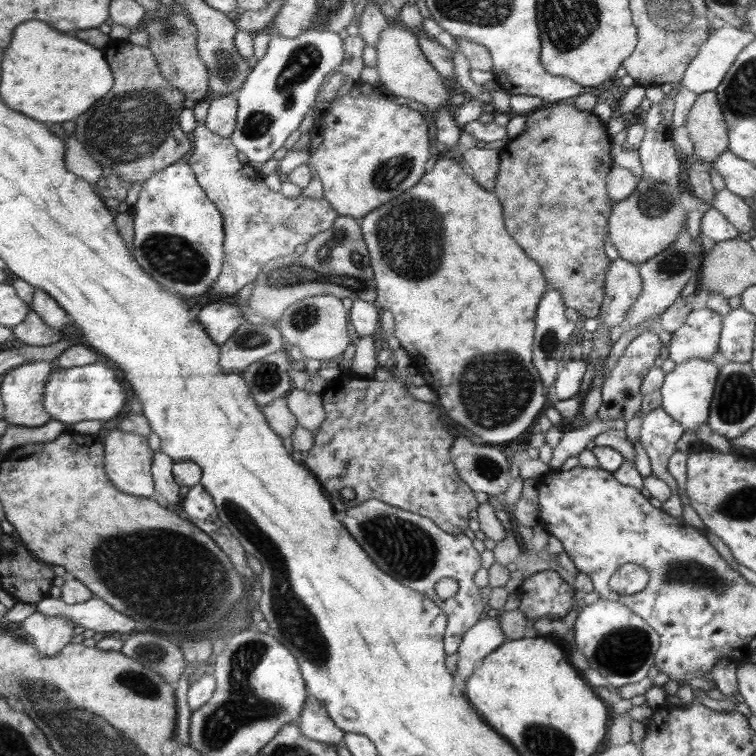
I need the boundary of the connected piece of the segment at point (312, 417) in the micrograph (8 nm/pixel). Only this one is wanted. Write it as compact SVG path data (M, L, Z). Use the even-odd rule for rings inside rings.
M293 388L287 394L286 402L299 426L311 430L314 434L318 432L325 420L321 395Z

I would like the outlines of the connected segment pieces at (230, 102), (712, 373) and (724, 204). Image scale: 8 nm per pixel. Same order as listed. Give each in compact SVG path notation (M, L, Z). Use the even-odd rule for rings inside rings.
M218 95L206 115L206 128L223 138L231 138L236 130L238 100L236 95Z
M692 358L680 364L676 363L669 373L665 373L661 387L662 409L672 419L680 422L681 427L686 431L696 432L696 427L706 425L719 372L718 366L713 361L702 358Z
M729 190L716 191L711 207L718 210L738 232L748 232L754 228L752 210L748 203Z

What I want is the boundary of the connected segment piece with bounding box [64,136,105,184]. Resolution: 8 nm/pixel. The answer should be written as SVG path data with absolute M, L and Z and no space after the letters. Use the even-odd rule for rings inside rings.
M74 136L65 140L65 168L75 176L96 184L105 175L103 167L84 149Z

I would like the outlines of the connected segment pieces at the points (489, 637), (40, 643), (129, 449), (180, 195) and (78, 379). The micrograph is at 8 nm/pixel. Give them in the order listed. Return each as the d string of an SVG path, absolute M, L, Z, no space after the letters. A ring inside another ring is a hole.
M498 617L484 618L476 622L464 635L458 648L457 672L461 679L468 680L478 662L499 648L508 639L503 634Z
M36 611L24 620L23 628L39 654L51 658L71 642L75 625L67 616L47 616Z
M116 429L104 437L103 443L105 446L104 471L106 471L108 479L114 483L116 488L137 497L150 498L155 494L154 479L151 471L155 452L150 449L147 437Z
M183 159L154 172L141 185L136 205L131 209L134 226L132 234L134 260L165 290L182 297L203 296L217 281L224 262L224 228L221 215L197 184L190 166Z
M94 363L72 368L53 367L52 374L44 386L44 407L51 420L74 425L85 420L110 421L122 412L128 392L122 386L121 373L116 368Z

